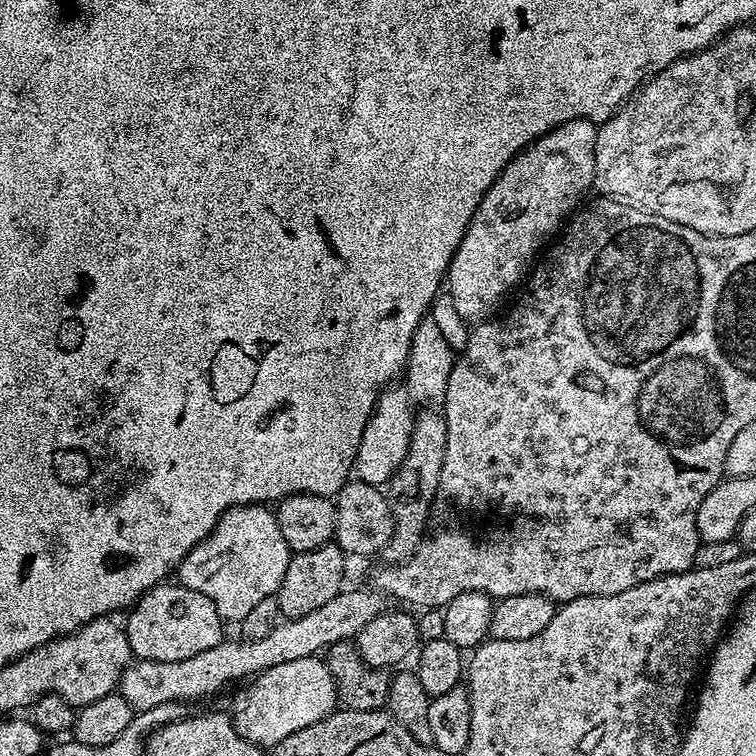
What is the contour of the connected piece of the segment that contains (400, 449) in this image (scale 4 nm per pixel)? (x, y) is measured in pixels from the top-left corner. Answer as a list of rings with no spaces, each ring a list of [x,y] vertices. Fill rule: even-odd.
[[[394,384],[384,389],[376,400],[375,409],[366,428],[362,432],[358,454],[354,465],[357,479],[366,481],[376,487],[385,485],[401,465],[402,459],[409,449],[410,434],[415,420],[414,406],[407,389],[400,384]]]

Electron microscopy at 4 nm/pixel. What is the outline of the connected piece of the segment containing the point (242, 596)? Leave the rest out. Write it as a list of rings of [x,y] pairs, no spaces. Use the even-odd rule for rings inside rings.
[[[240,504],[236,508],[227,508],[209,536],[188,551],[179,566],[178,580],[185,588],[206,594],[206,598],[214,602],[214,610],[218,610],[221,620],[239,622],[246,614],[250,614],[250,610],[258,602],[279,592],[282,578],[286,578],[286,566],[293,555],[286,546],[286,538],[282,538],[282,530],[278,530],[276,514],[271,507],[263,504]]]

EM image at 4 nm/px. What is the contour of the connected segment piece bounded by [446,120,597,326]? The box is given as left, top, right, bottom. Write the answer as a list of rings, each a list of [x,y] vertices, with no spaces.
[[[571,120],[539,136],[502,169],[478,202],[446,277],[455,310],[469,325],[475,326],[497,311],[500,299],[529,275],[545,245],[581,207],[580,199],[596,179],[596,129],[593,121]]]

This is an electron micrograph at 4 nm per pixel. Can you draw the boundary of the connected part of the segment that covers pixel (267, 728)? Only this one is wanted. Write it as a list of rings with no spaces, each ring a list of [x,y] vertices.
[[[316,656],[267,668],[244,687],[230,707],[232,724],[242,738],[261,748],[271,748],[290,734],[313,725],[335,711],[338,704],[333,676],[327,663]]]

